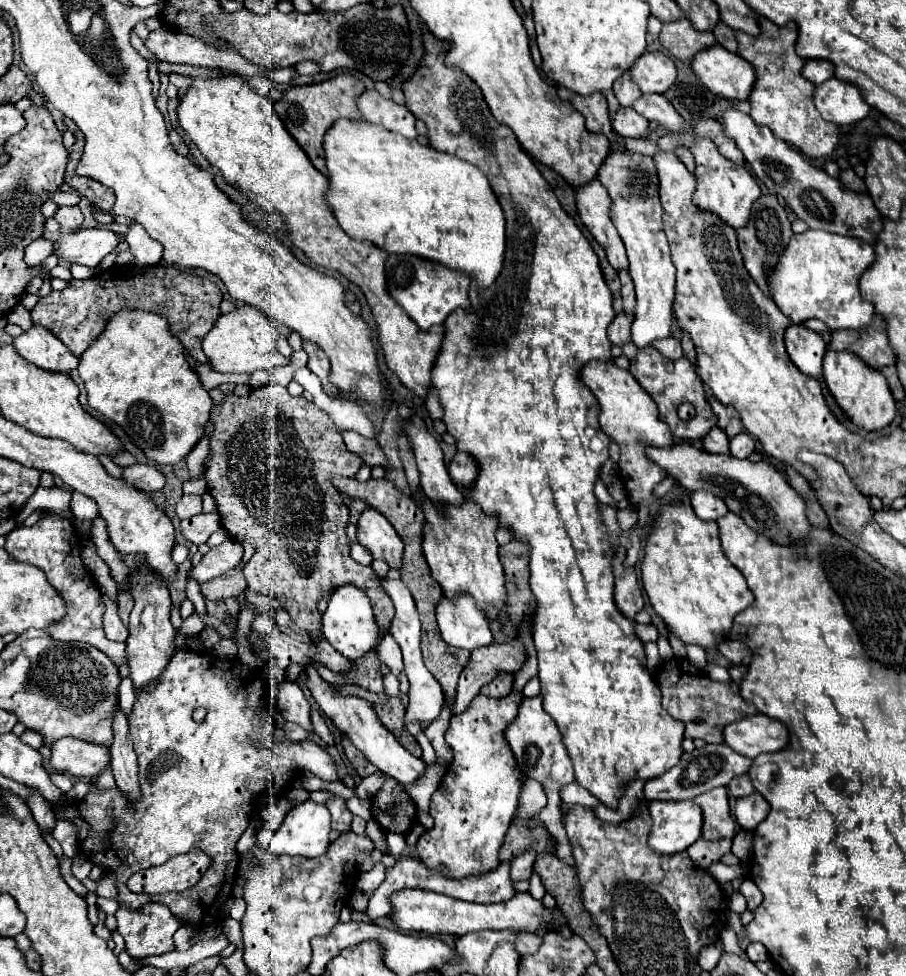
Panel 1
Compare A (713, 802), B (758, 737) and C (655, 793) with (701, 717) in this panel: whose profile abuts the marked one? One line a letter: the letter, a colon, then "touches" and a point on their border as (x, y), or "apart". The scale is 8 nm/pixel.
A: apart
B: touches (732, 722)
C: touches (714, 742)

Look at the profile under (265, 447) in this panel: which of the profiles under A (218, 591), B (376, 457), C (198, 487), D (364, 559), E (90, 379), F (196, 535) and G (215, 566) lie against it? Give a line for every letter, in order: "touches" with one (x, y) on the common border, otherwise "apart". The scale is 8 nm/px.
A: touches (244, 578)
B: touches (349, 449)
C: touches (205, 473)
D: touches (354, 559)
E: touches (210, 411)
F: touches (219, 518)
G: touches (234, 539)

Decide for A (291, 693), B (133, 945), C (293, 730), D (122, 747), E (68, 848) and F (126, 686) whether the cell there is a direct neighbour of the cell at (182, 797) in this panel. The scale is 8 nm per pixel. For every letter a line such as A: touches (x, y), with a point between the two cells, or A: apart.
A: touches (280, 714)
B: touches (158, 903)
C: touches (291, 739)
D: touches (137, 767)
E: touches (76, 831)
F: touches (133, 703)

